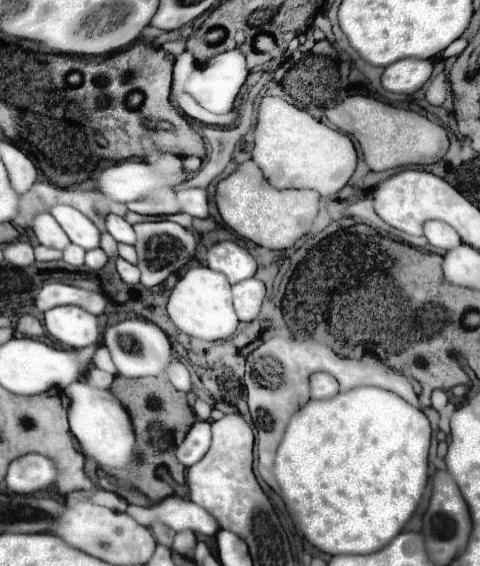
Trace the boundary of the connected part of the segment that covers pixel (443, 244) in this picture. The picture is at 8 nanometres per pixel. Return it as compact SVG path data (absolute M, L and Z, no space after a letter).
M433 222L423 224L423 236L427 238L427 242L431 246L435 246L439 250L451 250L451 248L455 248L455 246L461 244L459 234L451 226L447 226L443 222L439 222L437 226Z

